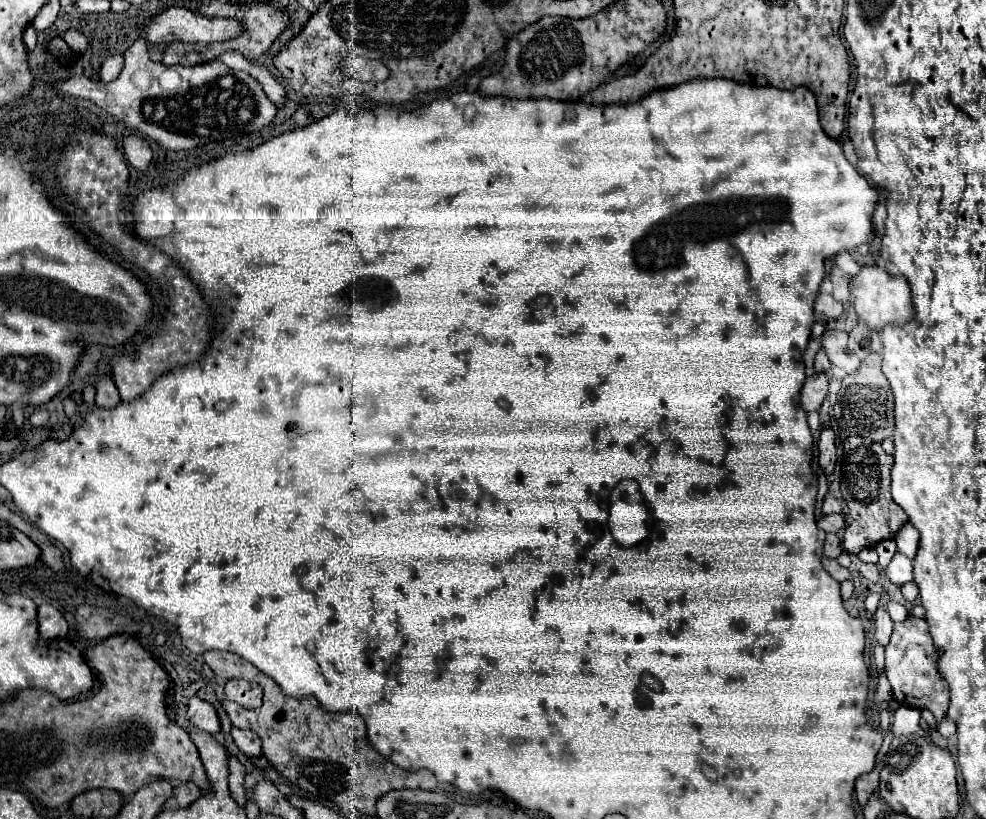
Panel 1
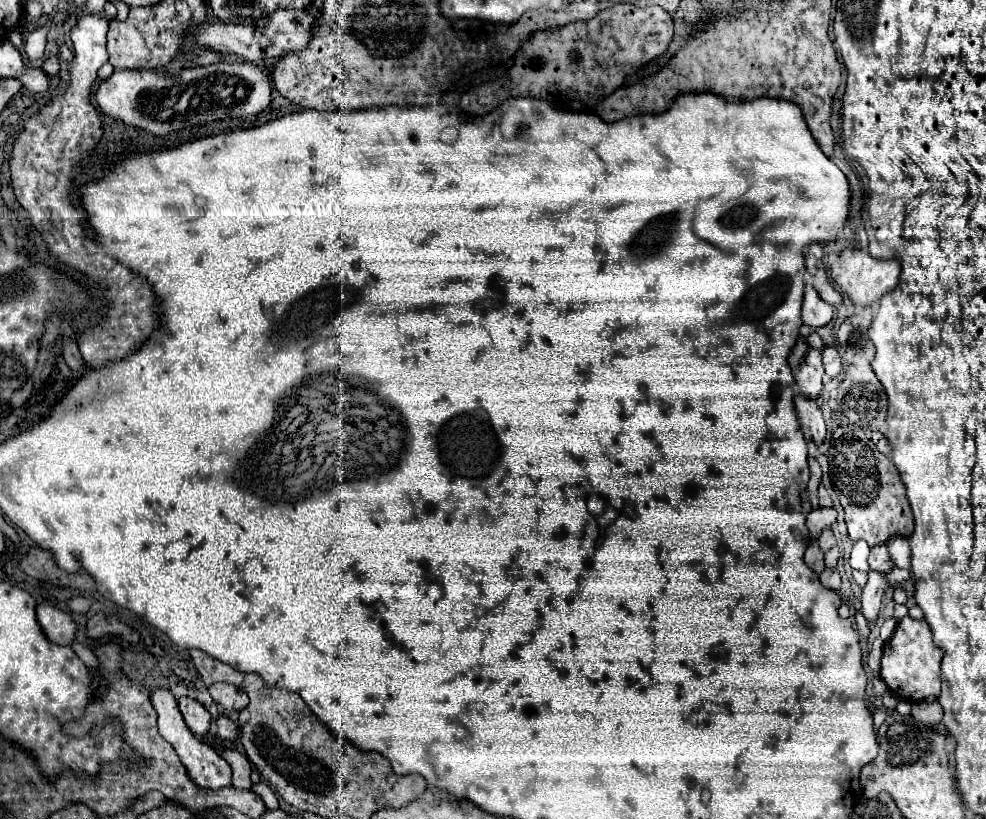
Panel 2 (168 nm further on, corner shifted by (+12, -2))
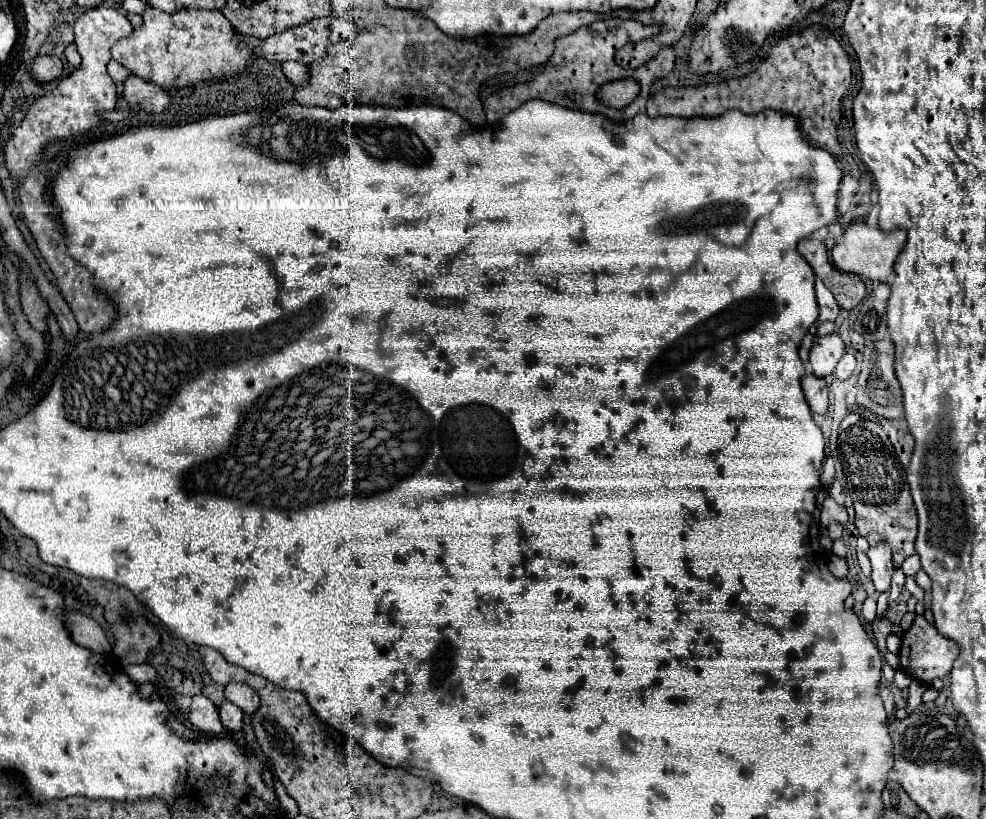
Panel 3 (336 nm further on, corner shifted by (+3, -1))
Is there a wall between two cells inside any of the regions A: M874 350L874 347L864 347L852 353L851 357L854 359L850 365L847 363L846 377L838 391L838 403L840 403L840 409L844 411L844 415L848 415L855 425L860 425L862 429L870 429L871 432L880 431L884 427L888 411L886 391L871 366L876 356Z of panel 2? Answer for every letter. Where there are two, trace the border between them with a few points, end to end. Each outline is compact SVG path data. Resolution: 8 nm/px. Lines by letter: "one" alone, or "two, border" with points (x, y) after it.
A: one

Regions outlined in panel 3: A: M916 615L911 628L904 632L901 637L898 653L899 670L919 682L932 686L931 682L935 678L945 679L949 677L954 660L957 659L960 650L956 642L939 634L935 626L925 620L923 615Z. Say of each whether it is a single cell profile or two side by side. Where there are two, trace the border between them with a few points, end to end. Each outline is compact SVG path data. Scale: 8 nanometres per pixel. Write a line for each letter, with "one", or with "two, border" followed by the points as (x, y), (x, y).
A: one

